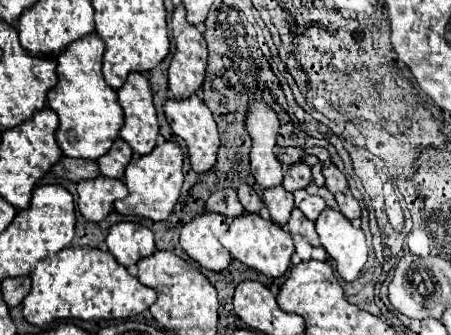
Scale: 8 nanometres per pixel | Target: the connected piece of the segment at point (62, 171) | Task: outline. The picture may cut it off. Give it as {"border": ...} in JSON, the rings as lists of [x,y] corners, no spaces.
{"border":[[[63,157],[59,163],[55,163],[53,173],[61,179],[79,183],[85,179],[95,179],[99,175],[99,167],[95,161],[89,159],[71,159],[71,157]]]}

